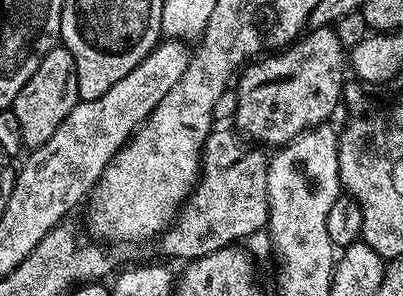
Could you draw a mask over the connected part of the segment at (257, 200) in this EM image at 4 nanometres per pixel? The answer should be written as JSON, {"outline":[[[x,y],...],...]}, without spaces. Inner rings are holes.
{"outline":[[[214,130],[208,135],[204,153],[200,156],[200,179],[196,181],[196,187],[188,195],[176,219],[159,237],[161,250],[168,256],[177,256],[180,262],[197,260],[206,254],[214,254],[214,250],[233,247],[237,242],[244,242],[240,240],[247,236],[255,232],[263,233],[267,229],[269,157],[263,156],[259,147],[249,146],[235,131],[232,132]]]}

